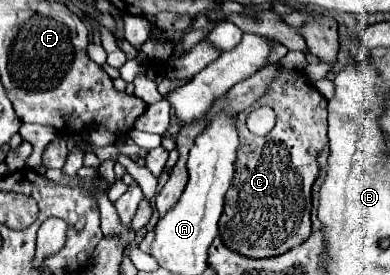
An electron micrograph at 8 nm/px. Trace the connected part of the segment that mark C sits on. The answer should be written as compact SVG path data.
M281 70L279 76L269 84L269 92L253 104L253 108L271 106L277 114L275 128L267 136L255 136L247 130L245 118L251 110L243 110L237 114L237 130L239 130L239 152L235 160L235 174L229 192L225 194L225 210L219 220L219 234L223 244L241 254L253 258L271 258L281 256L305 242L311 234L311 186L319 176L317 156L327 146L327 100L317 92L317 88L309 82L305 72L301 70Z

